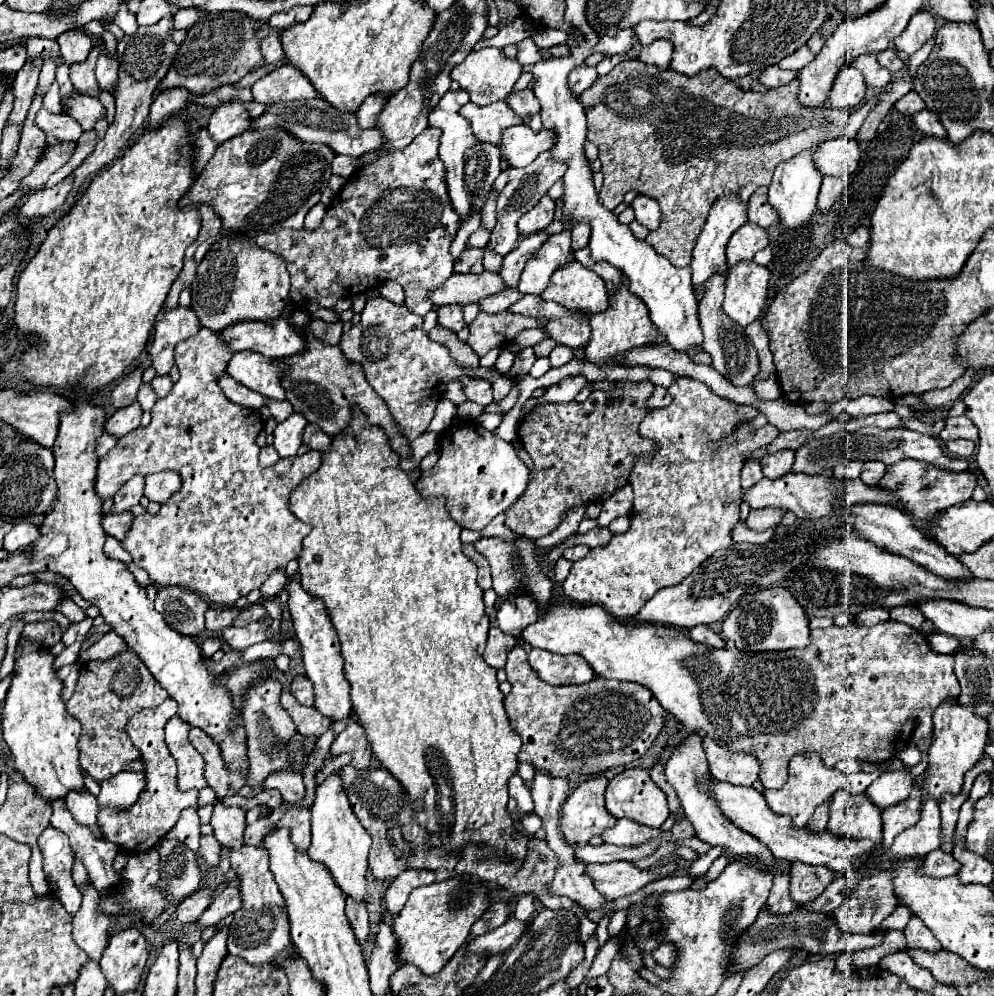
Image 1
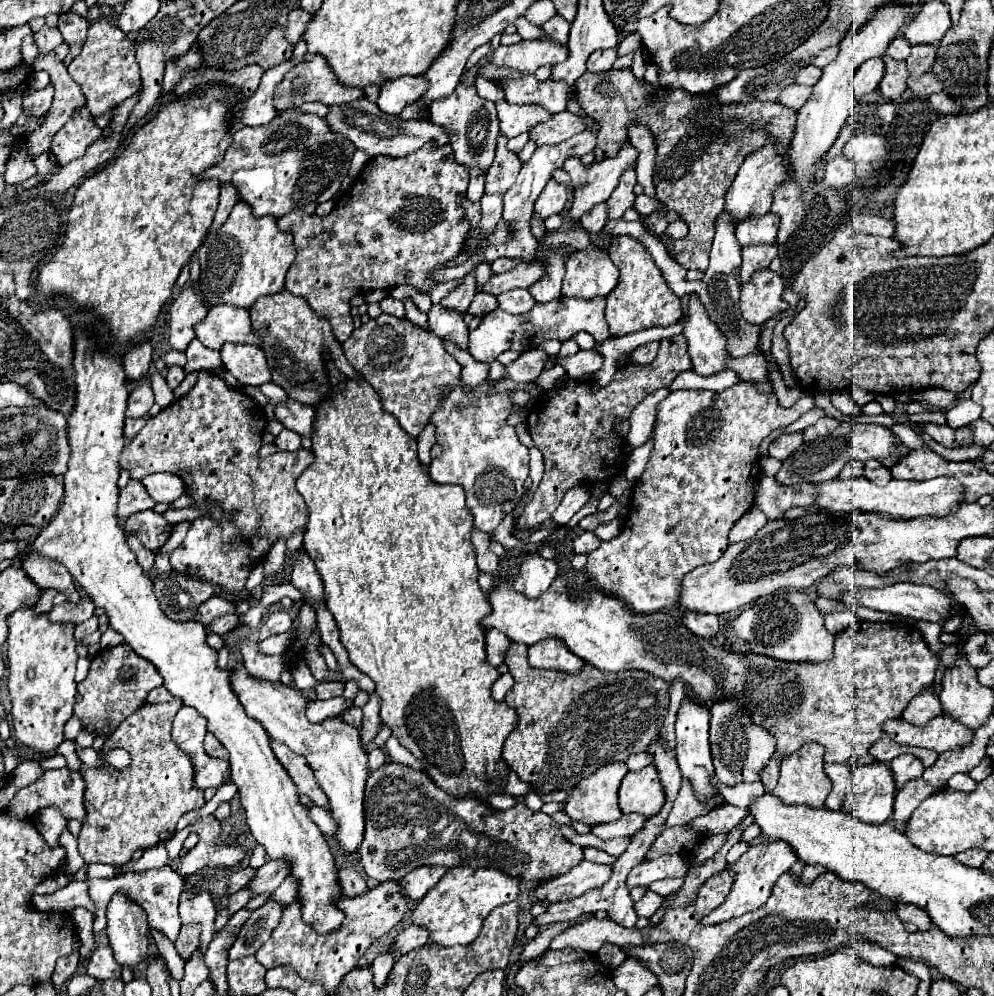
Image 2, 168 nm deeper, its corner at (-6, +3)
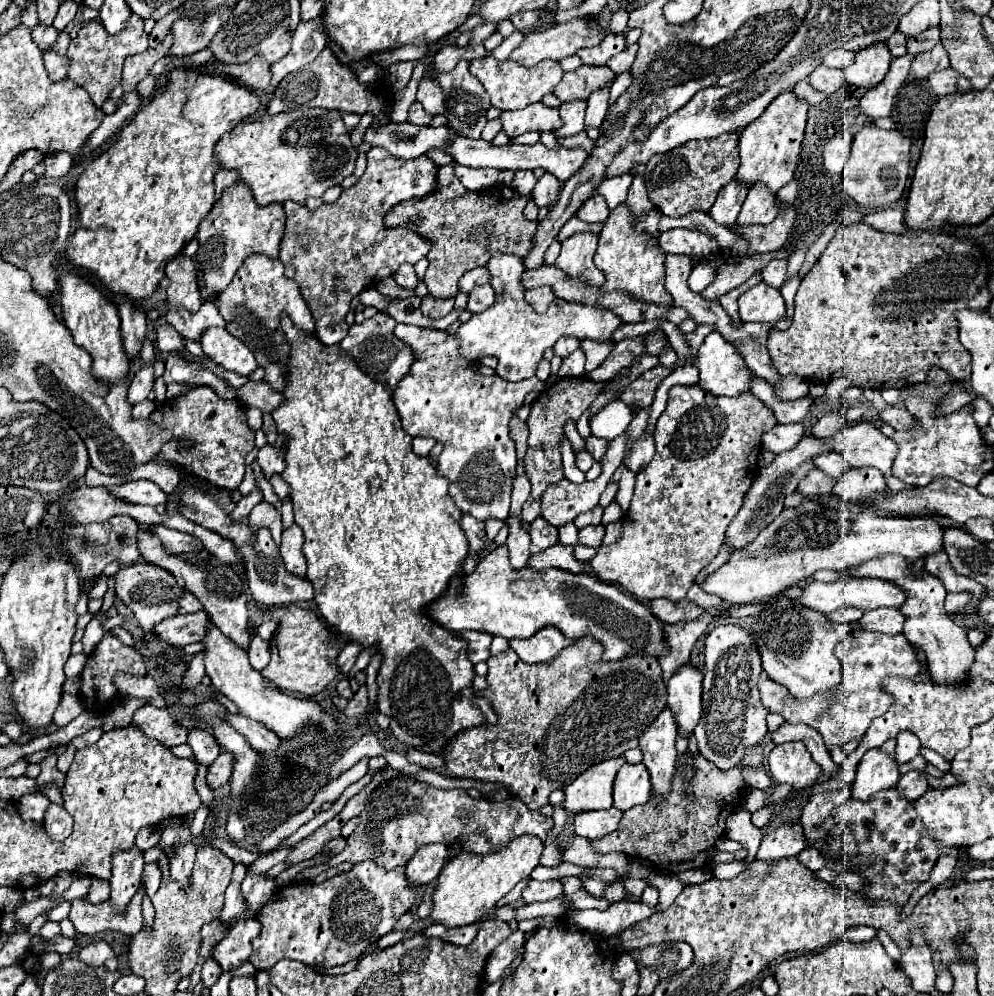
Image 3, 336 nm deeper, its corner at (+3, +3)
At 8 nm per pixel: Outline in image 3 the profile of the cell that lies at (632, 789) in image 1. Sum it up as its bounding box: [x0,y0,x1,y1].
[613,764,649,812]

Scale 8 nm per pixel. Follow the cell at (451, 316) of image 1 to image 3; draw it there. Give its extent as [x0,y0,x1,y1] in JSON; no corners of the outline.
[385,162,537,298]

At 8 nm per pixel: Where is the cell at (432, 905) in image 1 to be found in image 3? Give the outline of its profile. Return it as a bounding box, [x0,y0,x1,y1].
[431,834,543,926]

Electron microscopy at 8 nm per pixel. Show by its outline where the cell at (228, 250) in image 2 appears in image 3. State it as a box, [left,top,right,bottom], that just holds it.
[195,180,285,292]

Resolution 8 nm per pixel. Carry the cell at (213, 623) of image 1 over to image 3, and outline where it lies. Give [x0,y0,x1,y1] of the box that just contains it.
[179,592,203,614]

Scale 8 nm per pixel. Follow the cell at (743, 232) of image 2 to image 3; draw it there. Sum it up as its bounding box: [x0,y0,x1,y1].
[737,184,779,226]

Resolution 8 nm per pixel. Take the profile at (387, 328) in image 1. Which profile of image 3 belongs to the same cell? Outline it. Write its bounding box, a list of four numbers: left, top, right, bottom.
[341,312,413,388]

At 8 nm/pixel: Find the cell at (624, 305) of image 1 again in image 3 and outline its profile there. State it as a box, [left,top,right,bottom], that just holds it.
[595,204,671,304]

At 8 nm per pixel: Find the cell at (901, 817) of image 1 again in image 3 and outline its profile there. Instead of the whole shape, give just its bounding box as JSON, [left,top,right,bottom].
[897,770,929,802]

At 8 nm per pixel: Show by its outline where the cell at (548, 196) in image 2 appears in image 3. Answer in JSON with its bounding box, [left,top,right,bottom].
[533,172,561,208]

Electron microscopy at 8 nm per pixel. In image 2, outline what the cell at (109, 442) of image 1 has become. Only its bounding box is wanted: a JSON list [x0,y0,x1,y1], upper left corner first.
[124,416,150,440]

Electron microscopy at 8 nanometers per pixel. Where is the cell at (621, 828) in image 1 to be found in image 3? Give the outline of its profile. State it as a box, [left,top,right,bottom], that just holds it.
[575,806,623,840]

